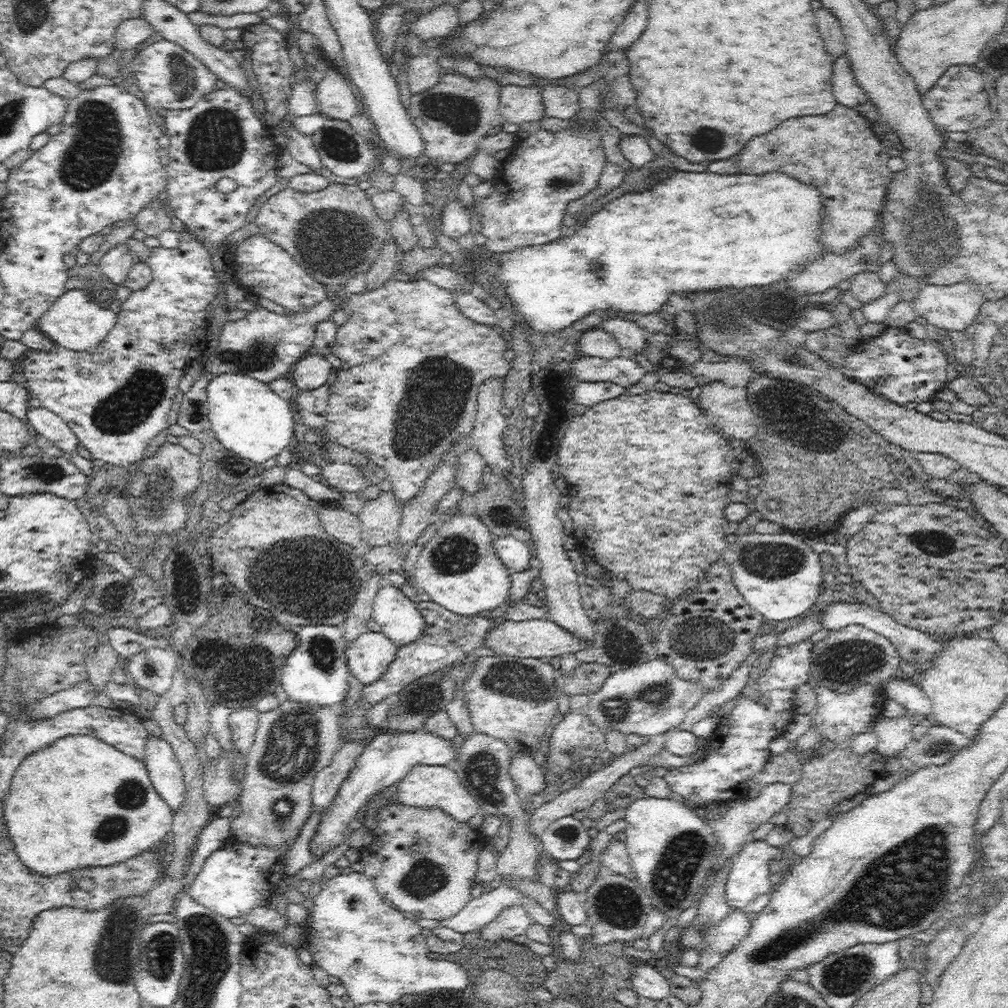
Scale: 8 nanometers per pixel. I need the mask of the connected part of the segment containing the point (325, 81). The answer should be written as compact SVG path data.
M334 68L326 76L315 79L315 96L318 112L326 118L350 121L363 113L361 100L357 100L352 89Z

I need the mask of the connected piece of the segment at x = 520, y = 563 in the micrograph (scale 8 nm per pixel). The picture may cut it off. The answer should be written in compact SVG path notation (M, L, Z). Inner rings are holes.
M514 536L494 539L493 546L498 559L508 568L522 572L530 567L534 553L527 543L516 540Z

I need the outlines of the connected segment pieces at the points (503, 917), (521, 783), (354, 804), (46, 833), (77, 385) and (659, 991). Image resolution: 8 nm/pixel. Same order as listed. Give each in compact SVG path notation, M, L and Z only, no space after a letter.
M512 904L482 928L482 938L486 940L506 940L511 936L518 936L526 932L531 923L525 908L519 904Z
M516 752L510 760L509 775L514 785L530 794L538 794L546 788L546 779L541 765L538 765L530 752Z
M424 728L410 732L384 732L376 736L364 752L358 756L354 768L342 782L331 805L323 810L320 823L315 828L314 836L309 843L309 851L314 860L322 858L328 851L342 844L346 832L351 832L350 822L362 817L363 809L374 794L387 786L398 784L415 766L444 766L456 759L458 749L452 740L426 731Z
M68 735L64 738L55 740L50 746L41 748L27 756L17 768L11 780L10 788L3 798L4 822L6 822L6 833L12 839L13 846L18 852L18 858L26 864L28 869L42 875L52 876L80 867L108 866L118 864L122 861L131 859L133 856L142 854L154 845L162 845L164 838L171 831L173 824L173 810L166 805L160 794L154 789L150 780L145 762L116 749L114 745L106 741L88 735Z
M185 230L181 233L177 248L168 249L160 245L150 250L151 253L146 263L152 269L153 279L144 288L132 291L125 302L118 306L115 324L108 336L98 344L98 347L93 348L91 353L87 351L78 352L58 346L56 346L53 351L48 352L32 350L23 361L23 374L27 378L25 385L30 395L38 398L42 407L55 412L68 423L68 426L74 431L74 435L76 435L79 444L85 446L90 451L94 461L100 459L103 460L104 463L113 464L114 466L127 467L129 464L142 461L144 449L150 444L150 440L161 430L169 426L168 412L170 412L170 406L172 406L172 398L174 398L179 391L178 384L180 384L180 378L182 378L182 374L184 374L184 368L190 365L192 360L203 358L210 347L210 344L206 340L210 323L210 314L206 311L206 306L208 306L208 304L218 296L218 292L220 292L220 288L218 288L218 286L220 286L220 280L216 277L216 273L212 267L211 253L208 249L202 247L202 243L198 242L190 231Z
M646 963L637 965L636 972L634 972L631 980L633 990L640 996L658 1002L672 995L669 980L660 971L658 972L654 966Z

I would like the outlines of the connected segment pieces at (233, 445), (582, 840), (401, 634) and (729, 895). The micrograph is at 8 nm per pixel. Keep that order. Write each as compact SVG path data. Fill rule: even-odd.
M218 374L206 386L207 413L211 422L210 432L222 446L239 456L252 460L256 465L276 458L286 447L292 446L294 426L292 408L270 390L269 383L245 374Z
M572 815L552 822L540 837L545 852L556 861L582 861L589 855L591 838L587 828Z
M388 582L383 583L374 598L372 619L398 647L414 642L426 628L417 604Z
M764 838L744 843L742 850L733 858L732 868L726 878L726 903L734 909L744 909L760 894L771 892L770 874L773 861L780 861L783 848L774 847Z

